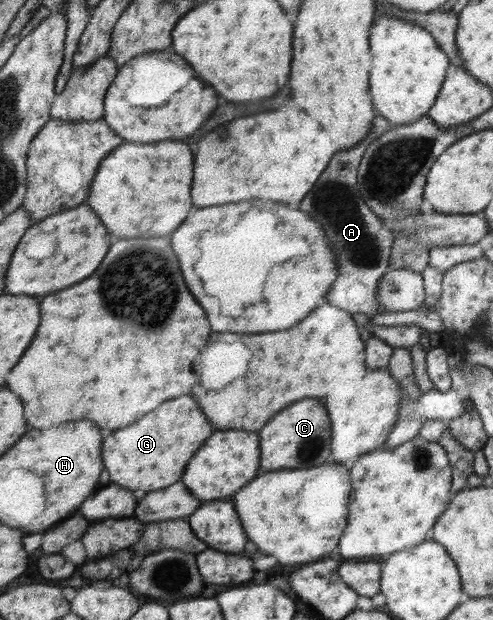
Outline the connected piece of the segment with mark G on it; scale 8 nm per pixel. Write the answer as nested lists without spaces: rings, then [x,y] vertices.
[[[190,396],[170,400],[136,424],[116,430],[104,440],[104,466],[112,480],[128,490],[160,490],[182,480],[186,464],[194,452],[212,436],[212,426],[202,414],[198,402]]]

